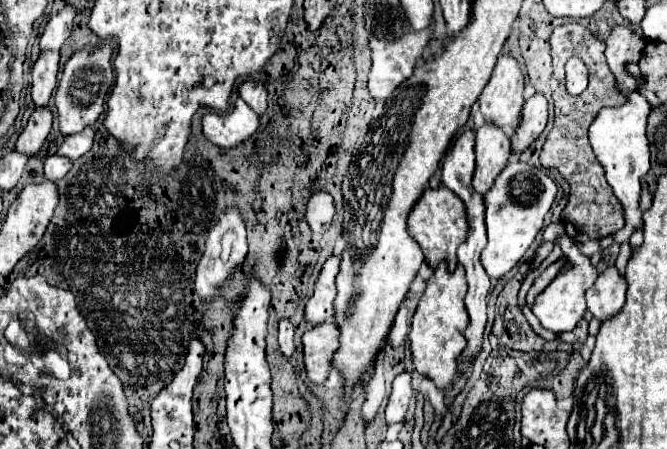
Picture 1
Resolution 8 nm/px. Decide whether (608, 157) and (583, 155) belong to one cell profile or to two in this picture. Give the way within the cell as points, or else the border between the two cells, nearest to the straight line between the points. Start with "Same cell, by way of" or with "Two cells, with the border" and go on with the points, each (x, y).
Two cells, with the border (589, 139), (595, 157), (597, 157), (598, 162), (605, 170), (606, 182), (609, 182), (616, 196)

